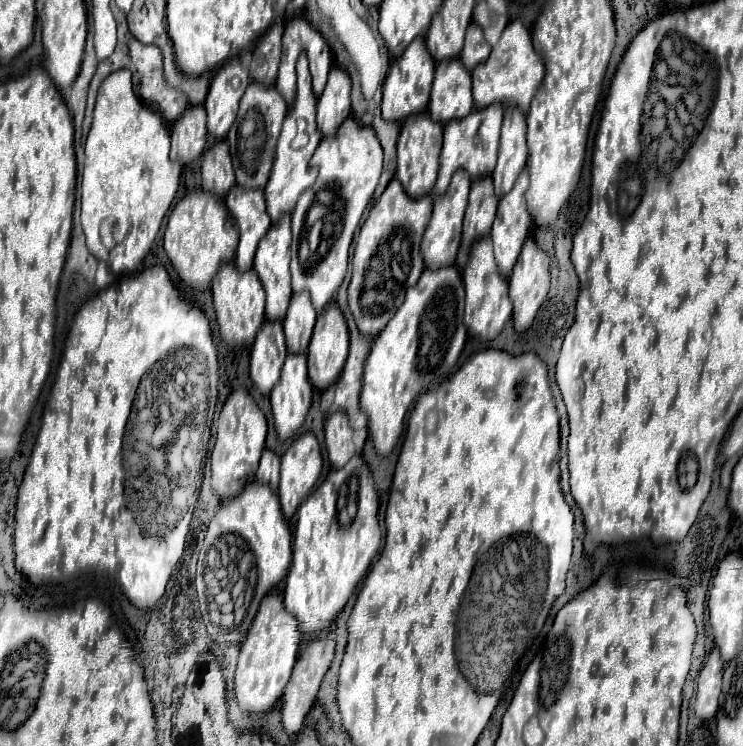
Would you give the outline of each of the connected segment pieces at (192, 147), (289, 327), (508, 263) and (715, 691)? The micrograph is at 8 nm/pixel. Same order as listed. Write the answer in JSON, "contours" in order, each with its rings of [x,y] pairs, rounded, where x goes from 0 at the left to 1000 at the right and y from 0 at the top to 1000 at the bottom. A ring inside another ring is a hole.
{"contours":[[[[273,141],[254,143],[230,170],[230,210],[244,221],[257,221],[268,213],[279,194],[276,173],[279,151]]],[[[397,393],[392,398],[386,425],[381,428],[389,473],[413,473],[424,430],[427,430],[427,417],[416,403],[416,393]]],[[[704,227],[693,251],[672,269],[661,320],[666,331],[669,366],[674,366],[674,371],[685,371],[704,334],[704,326],[715,312],[715,291],[709,286],[709,267],[707,267],[709,251],[712,251],[712,232],[709,227]]],[[[960,870],[952,881],[946,897],[938,910],[938,934],[935,934],[935,958],[941,964],[960,964],[965,956],[965,940],[970,929],[970,908],[973,908],[973,886],[968,881],[968,870]]]]}

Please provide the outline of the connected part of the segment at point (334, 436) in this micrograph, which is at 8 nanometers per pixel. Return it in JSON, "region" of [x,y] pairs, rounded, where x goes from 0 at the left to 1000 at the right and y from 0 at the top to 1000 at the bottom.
{"region":[[[462,551],[443,556],[437,567],[437,591],[448,626],[462,626],[475,610],[480,610],[480,599],[475,594],[475,575],[470,572],[467,556]]]}

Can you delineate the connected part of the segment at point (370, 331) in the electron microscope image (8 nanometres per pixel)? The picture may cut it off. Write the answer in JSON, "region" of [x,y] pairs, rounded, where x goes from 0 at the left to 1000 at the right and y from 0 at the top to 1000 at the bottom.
{"region":[[[529,240],[510,269],[497,283],[475,339],[475,366],[470,379],[470,414],[478,425],[480,441],[494,452],[507,452],[529,420],[540,412],[548,387],[561,382],[572,355],[564,339],[567,318],[583,283],[580,261],[553,267],[540,245]]]}

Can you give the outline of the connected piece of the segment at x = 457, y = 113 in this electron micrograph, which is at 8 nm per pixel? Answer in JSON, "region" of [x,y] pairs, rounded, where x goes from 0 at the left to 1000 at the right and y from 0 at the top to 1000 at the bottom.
{"region":[[[618,79],[594,82],[585,92],[583,125],[577,135],[577,154],[599,168],[604,162],[629,157],[637,149],[634,98]]]}

